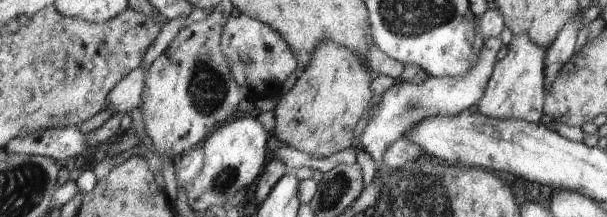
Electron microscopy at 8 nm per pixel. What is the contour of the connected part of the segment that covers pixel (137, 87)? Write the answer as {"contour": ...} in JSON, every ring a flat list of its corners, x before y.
{"contour":[[145,67,135,69,114,91,111,91,108,107,112,109,113,115,119,112,129,114,133,108,142,105,148,71,149,68]]}

